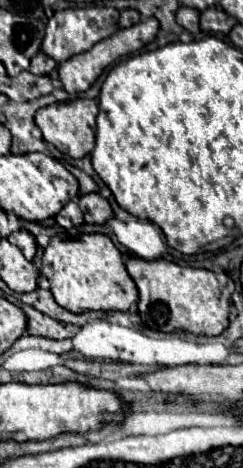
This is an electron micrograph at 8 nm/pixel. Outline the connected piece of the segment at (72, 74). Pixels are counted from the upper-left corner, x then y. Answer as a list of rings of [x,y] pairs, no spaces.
[[[146,19],[146,21],[140,21],[132,27],[128,27],[128,29],[118,29],[112,37],[96,43],[92,49],[84,51],[84,53],[72,55],[70,59],[66,59],[64,63],[58,65],[58,75],[60,75],[60,81],[64,85],[64,91],[68,95],[76,95],[76,93],[86,91],[108,65],[112,65],[114,61],[118,61],[124,55],[140,51],[144,45],[148,45],[156,37],[156,33],[158,33],[158,21],[156,19]]]

